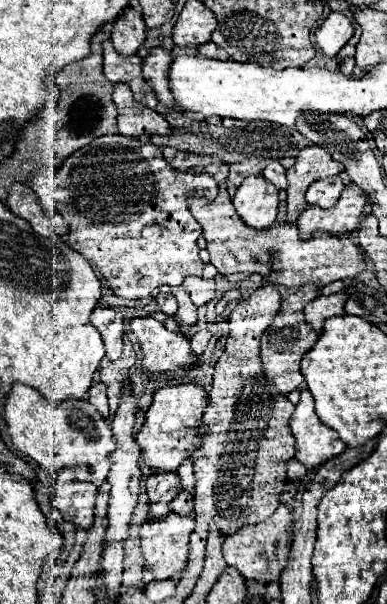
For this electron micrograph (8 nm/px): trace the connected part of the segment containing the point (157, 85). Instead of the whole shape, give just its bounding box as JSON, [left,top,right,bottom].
[142,47,176,107]

